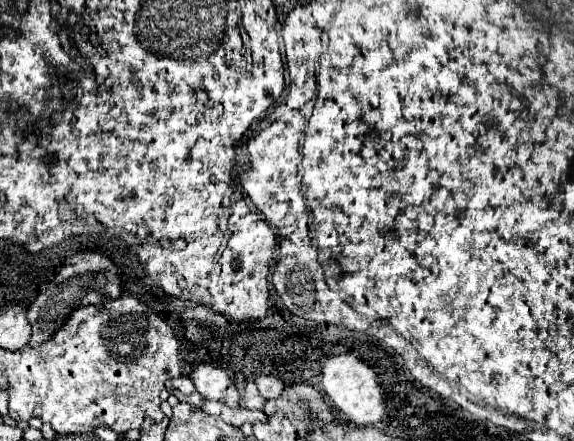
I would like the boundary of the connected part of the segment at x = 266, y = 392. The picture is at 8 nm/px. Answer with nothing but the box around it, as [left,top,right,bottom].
[256,376,284,400]

